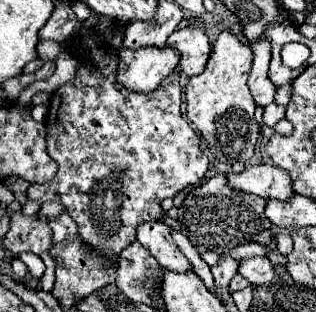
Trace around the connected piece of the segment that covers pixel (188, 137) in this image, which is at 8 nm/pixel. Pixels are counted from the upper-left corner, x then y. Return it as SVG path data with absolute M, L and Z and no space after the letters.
M86 31L82 37L80 33L74 35L66 49L80 61L80 67L72 83L66 83L52 93L46 117L48 155L58 163L58 173L44 185L30 185L26 193L28 199L40 203L60 201L76 221L80 237L88 245L100 249L102 255L120 255L120 251L134 241L136 227L142 221L156 221L162 217L162 199L174 197L178 191L188 185L196 185L206 175L208 157L204 157L200 151L198 133L180 113L182 85L178 73L168 75L160 87L148 95L132 93L114 77L118 57L104 55L106 47L88 39Z

